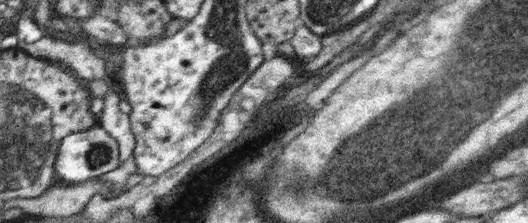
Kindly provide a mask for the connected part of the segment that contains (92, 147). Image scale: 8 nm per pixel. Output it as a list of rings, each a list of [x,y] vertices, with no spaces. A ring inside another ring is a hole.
[[[100,125],[93,126],[87,131],[71,133],[60,144],[60,156],[56,160],[56,173],[60,174],[63,182],[84,183],[94,177],[100,177],[104,173],[114,171],[121,161],[119,141]]]

